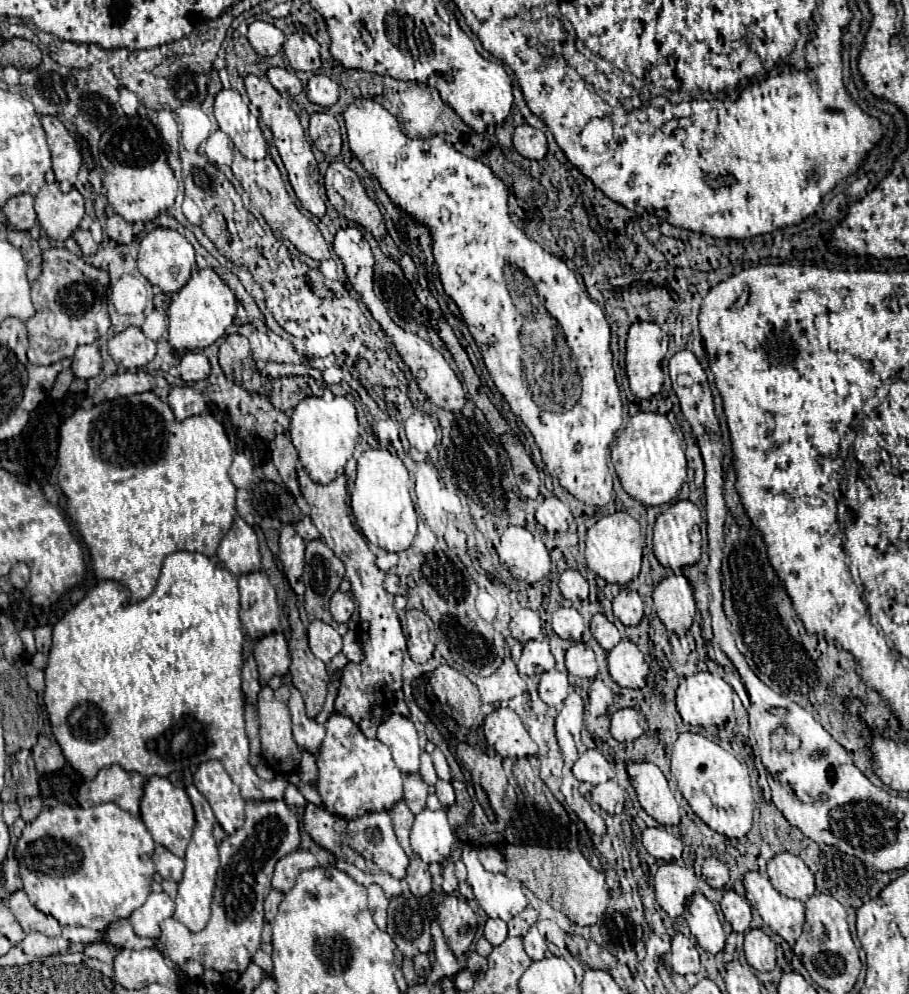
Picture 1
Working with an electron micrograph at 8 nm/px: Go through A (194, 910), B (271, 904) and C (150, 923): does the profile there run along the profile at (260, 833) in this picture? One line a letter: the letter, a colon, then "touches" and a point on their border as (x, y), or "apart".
A: touches (211, 902)
B: touches (263, 904)
C: touches (160, 924)

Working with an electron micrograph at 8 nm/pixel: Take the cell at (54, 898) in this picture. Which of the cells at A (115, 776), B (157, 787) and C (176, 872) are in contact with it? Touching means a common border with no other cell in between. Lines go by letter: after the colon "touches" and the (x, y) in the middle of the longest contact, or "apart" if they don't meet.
A: touches (114, 804)
B: touches (147, 830)
C: touches (152, 859)

